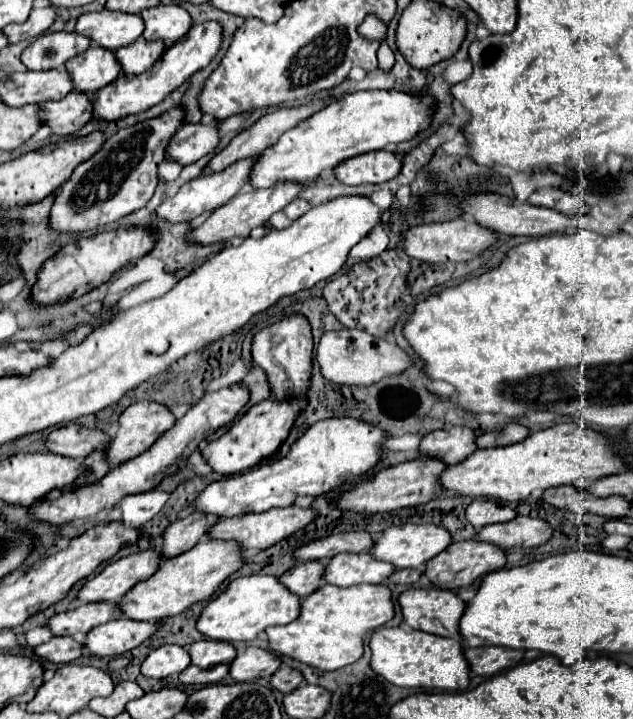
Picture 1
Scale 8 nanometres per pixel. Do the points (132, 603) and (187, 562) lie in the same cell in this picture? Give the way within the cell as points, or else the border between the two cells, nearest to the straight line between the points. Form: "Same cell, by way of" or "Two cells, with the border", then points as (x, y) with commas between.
Same cell, by way of (133, 610)

